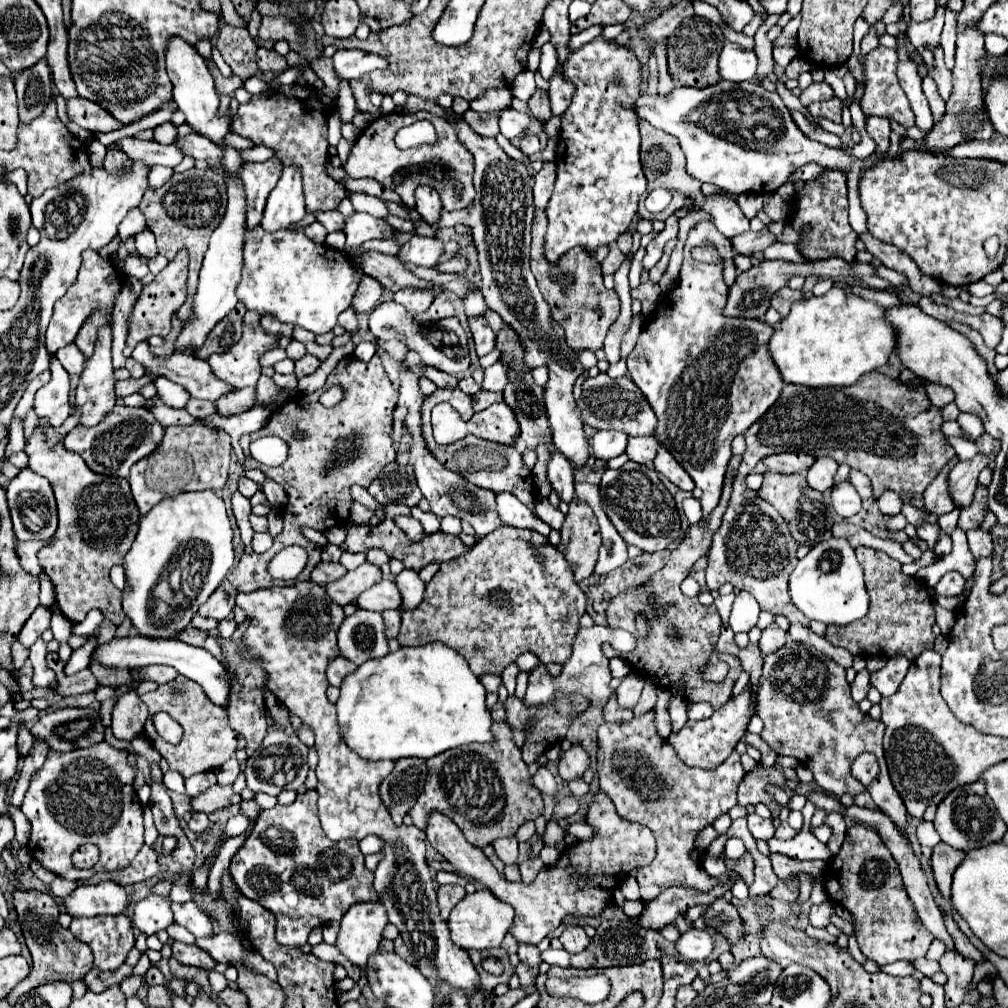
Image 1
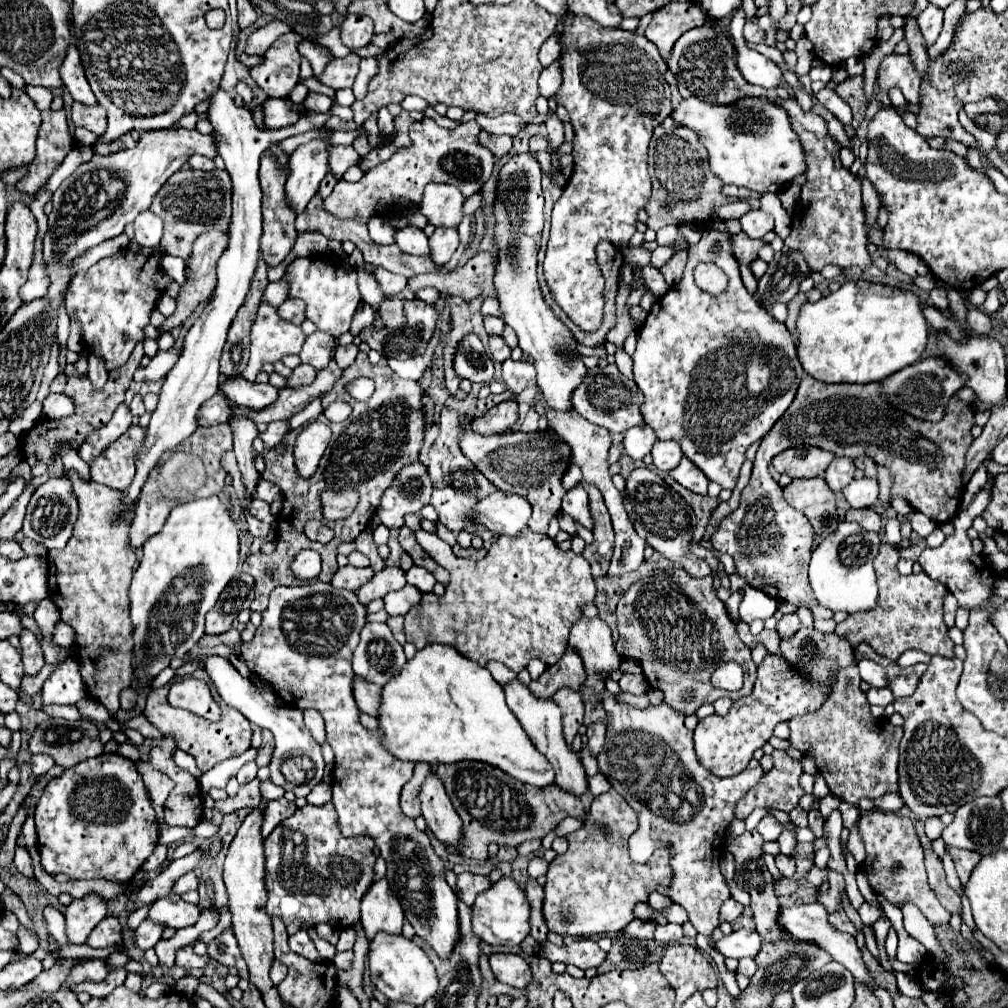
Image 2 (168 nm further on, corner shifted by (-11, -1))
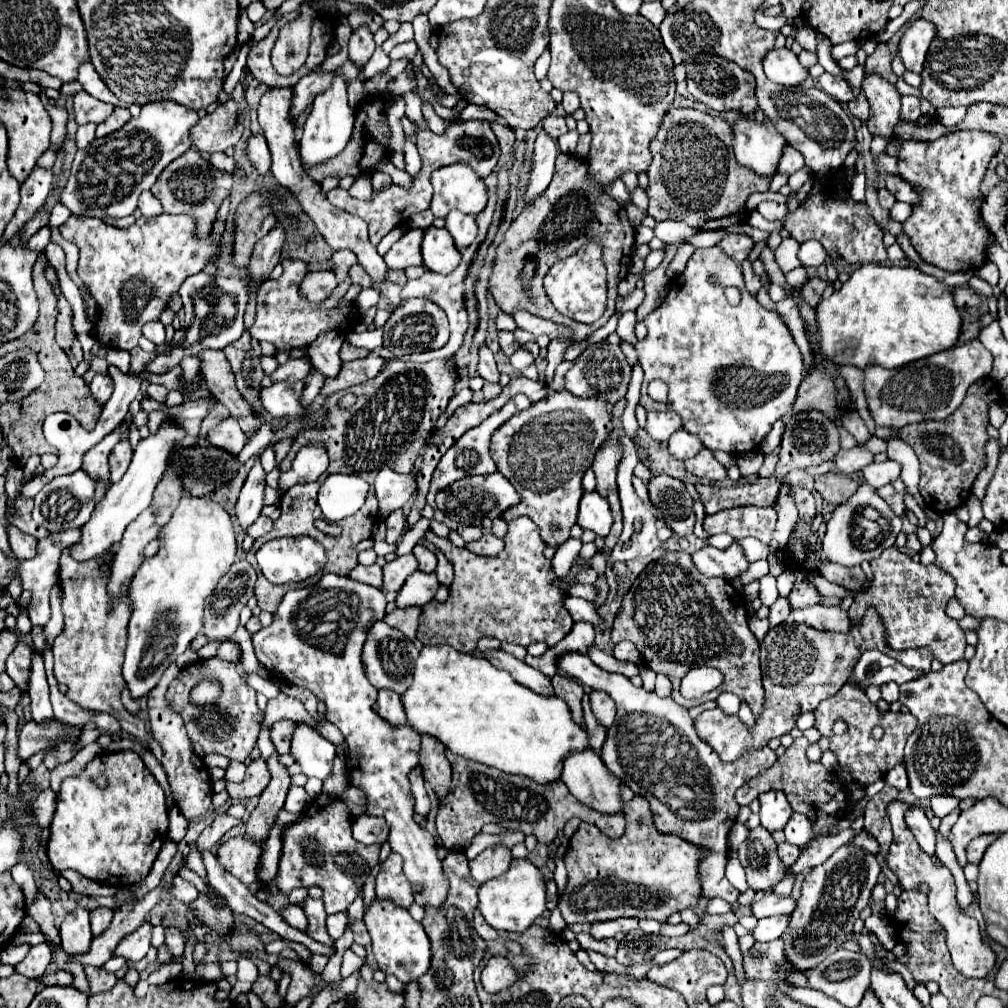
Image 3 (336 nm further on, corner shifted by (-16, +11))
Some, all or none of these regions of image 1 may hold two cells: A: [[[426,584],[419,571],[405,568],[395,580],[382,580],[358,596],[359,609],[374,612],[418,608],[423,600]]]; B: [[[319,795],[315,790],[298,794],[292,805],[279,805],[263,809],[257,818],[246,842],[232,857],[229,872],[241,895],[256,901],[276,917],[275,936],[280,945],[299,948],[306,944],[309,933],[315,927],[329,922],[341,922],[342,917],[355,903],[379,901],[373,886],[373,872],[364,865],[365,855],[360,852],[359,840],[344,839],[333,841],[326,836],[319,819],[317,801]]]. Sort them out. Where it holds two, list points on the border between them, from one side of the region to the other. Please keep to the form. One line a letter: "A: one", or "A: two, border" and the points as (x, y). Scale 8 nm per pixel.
A: two, border (395, 580), (395, 585), (401, 597), (401, 609)
B: one

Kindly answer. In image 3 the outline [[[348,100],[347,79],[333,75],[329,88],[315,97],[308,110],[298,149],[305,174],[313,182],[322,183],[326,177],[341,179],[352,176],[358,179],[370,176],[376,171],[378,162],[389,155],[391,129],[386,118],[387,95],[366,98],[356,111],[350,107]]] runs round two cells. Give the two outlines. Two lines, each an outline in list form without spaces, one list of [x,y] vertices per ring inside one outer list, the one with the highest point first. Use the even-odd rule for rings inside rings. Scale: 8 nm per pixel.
[[[333,75],[329,88],[315,97],[310,110],[308,110],[309,115],[305,120],[304,135],[298,145],[303,165],[320,164],[344,150],[355,123],[355,111],[348,104],[348,100],[347,79],[340,75]]]
[[[378,94],[378,96],[370,96],[355,111],[355,123],[348,144],[341,150],[340,154],[320,164],[314,166],[303,165],[305,174],[313,182],[322,183],[326,177],[335,177],[338,179],[345,176],[352,176],[358,179],[361,176],[370,176],[376,171],[376,165],[382,158],[389,155],[388,145],[391,135],[388,118],[386,118],[386,108],[389,99],[387,95]]]

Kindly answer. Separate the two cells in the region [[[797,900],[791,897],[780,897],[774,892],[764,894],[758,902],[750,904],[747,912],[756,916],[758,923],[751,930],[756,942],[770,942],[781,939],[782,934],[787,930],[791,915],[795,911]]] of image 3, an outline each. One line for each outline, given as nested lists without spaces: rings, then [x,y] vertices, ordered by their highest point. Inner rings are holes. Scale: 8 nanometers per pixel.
[[[774,892],[771,894],[764,894],[758,902],[750,904],[746,908],[747,912],[756,916],[756,919],[762,919],[764,917],[793,914],[797,906],[797,900],[791,897],[780,897]]]
[[[782,914],[757,919],[758,923],[751,930],[753,938],[756,942],[770,942],[772,940],[781,939],[782,934],[787,930],[791,914]]]

